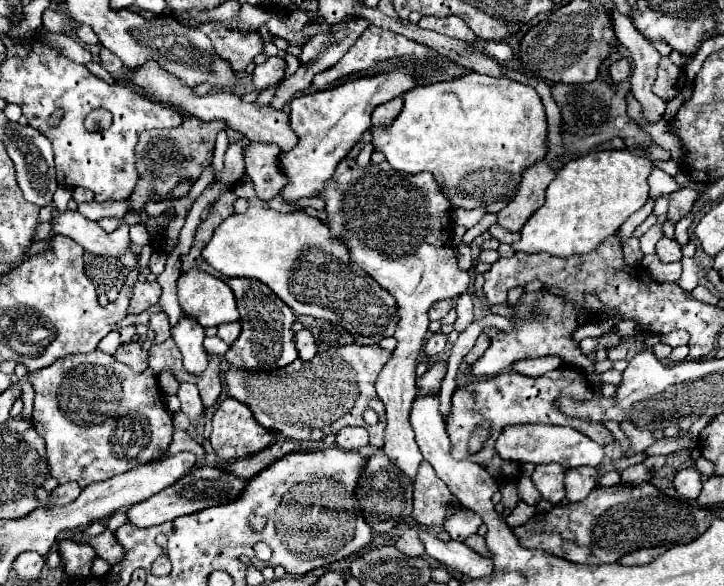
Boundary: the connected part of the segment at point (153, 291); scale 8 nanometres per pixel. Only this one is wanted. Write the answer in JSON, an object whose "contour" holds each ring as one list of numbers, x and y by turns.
{"contour":[[156,281,154,283,136,283,128,313,138,315,138,313,150,309,152,305,156,305,158,299,160,299,160,285]]}

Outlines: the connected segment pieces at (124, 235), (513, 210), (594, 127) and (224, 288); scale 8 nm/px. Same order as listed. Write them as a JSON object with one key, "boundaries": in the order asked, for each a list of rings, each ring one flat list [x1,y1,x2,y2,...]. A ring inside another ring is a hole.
{"boundaries":[[[56,207,52,209,52,229,56,235,64,235,74,239,80,247,96,255,120,257,124,249,128,249,128,225,120,223,114,233,106,233,96,221,86,219,78,211,66,209,60,213]],[[540,161,536,165,532,165,530,169,524,171,522,175,522,183,520,189,514,197,514,201,510,201,504,211,498,213,498,225,516,233,524,227,524,223,528,221,528,217,540,209,540,205,544,203,544,193,548,183,554,179,554,171,548,167,546,161]],[[594,81,594,83,582,83,582,85,564,85,564,83,556,83,550,85,552,95,556,99,556,103,562,107,562,143,566,151,576,151,576,153,586,153,592,147,610,141,614,137,622,137,626,143,626,149,632,155,640,155,646,157,650,161,670,161,670,153,666,149,662,149,660,145,656,145,652,141,652,137,640,129,640,125,628,117,626,113,626,93,630,91,630,81,624,83,614,83,608,85,604,81],[616,93,616,113,610,109,608,105,608,95]],[[198,267,180,275,178,299,180,307,188,315,196,315,202,327,232,323,240,317,232,289,222,279]]]}

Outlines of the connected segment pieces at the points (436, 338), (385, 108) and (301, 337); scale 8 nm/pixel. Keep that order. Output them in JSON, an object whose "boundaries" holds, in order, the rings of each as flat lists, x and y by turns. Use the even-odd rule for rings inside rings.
{"boundaries":[[[434,333,434,335,430,335,430,339,426,341,424,351,426,351,426,355,434,357,434,355,438,355,444,347,446,347,446,335,442,335,442,333]],[[396,97,388,103,378,105,372,113,372,125,374,127,388,127,388,123,392,123,392,119,396,119,396,115,400,111,402,111,402,97]],[[302,329,296,333,294,337,294,345,296,345,296,351,298,351,298,357,304,359,304,361,310,361,318,351,316,351,316,343,314,343,314,337,308,329]]]}

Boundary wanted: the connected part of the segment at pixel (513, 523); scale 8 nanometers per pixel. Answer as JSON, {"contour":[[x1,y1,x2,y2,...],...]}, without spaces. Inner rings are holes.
{"contour":[[520,501,520,503,516,505,516,509,506,517,506,523,508,523,510,527,518,527,518,525,526,523,534,513,536,513,536,507,534,507,534,505,528,505,528,503]]}

